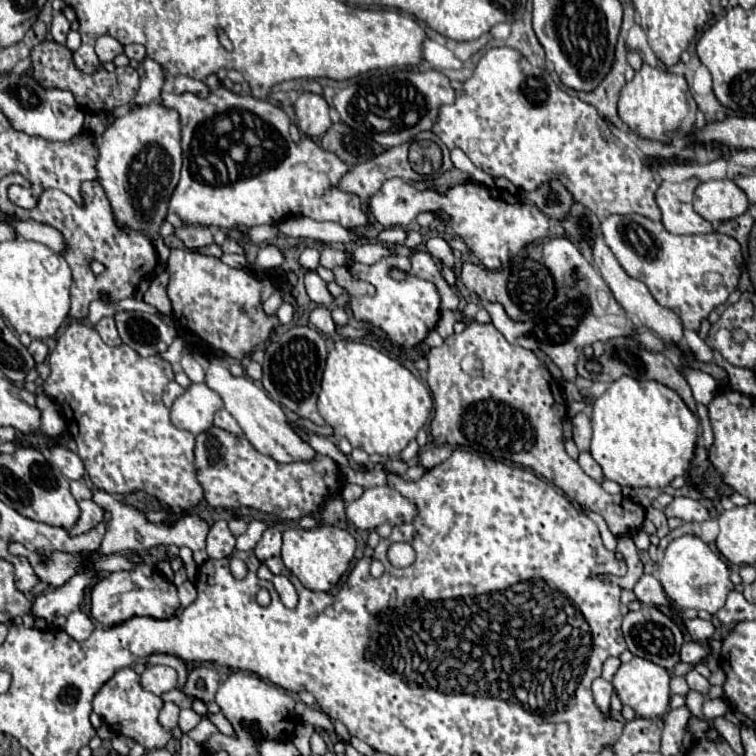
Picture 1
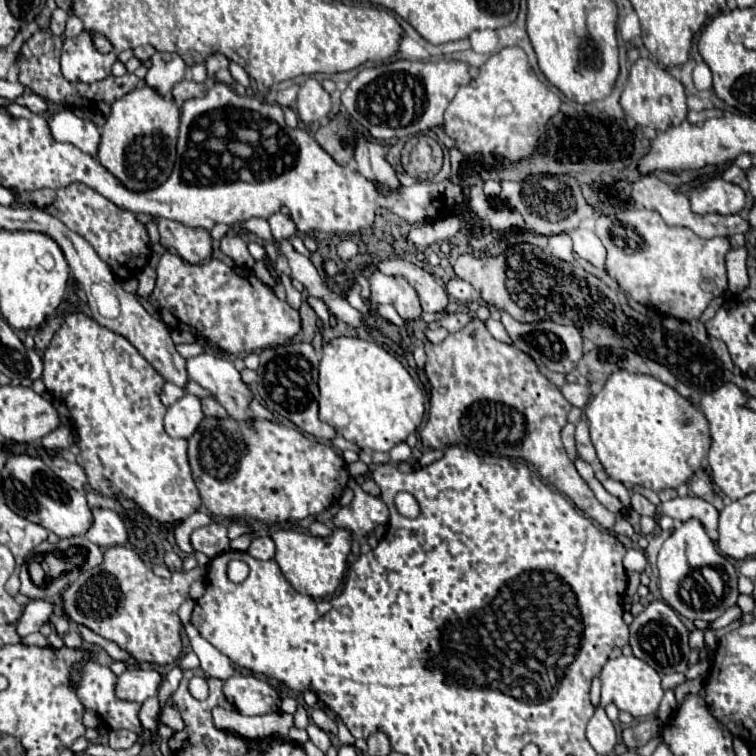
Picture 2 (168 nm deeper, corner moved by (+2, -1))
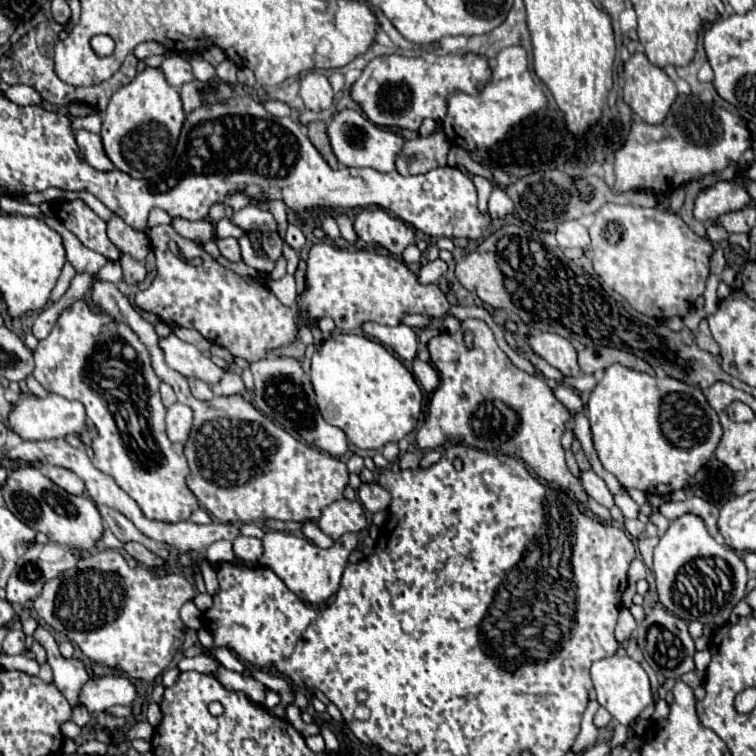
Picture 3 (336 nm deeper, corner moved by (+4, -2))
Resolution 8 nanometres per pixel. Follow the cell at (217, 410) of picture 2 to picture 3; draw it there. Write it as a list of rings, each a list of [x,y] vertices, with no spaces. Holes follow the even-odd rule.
[[[188,379],[188,381],[190,381],[190,391],[196,399],[200,399],[200,401],[212,401],[214,399],[212,389],[204,381],[194,381],[194,379]]]

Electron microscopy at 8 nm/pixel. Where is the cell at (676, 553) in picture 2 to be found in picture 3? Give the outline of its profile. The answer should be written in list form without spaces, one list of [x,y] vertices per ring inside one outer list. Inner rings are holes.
[[[682,515],[674,519],[654,549],[654,575],[660,603],[684,621],[728,623],[728,617],[738,601],[746,595],[746,567],[742,559],[726,545],[718,545],[706,531],[698,515]]]

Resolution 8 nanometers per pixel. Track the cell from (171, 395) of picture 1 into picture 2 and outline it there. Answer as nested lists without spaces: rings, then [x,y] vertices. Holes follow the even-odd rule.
[[[164,384],[164,388],[162,388],[162,394],[160,394],[160,398],[162,398],[162,404],[164,406],[172,406],[176,400],[180,400],[184,396],[184,390],[182,388],[178,388],[178,386],[174,386],[174,384]]]

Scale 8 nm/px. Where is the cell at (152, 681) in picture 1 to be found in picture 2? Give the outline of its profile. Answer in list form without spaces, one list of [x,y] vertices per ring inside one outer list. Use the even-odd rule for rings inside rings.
[[[130,668],[124,674],[118,676],[116,682],[116,698],[120,700],[132,700],[132,702],[144,702],[150,696],[158,694],[162,678],[152,668]]]

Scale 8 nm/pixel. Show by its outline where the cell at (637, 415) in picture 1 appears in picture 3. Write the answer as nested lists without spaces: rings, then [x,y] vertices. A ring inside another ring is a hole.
[[[610,365],[588,399],[594,449],[606,471],[628,489],[670,495],[712,457],[722,427],[700,389],[676,379],[658,379],[622,365]]]

